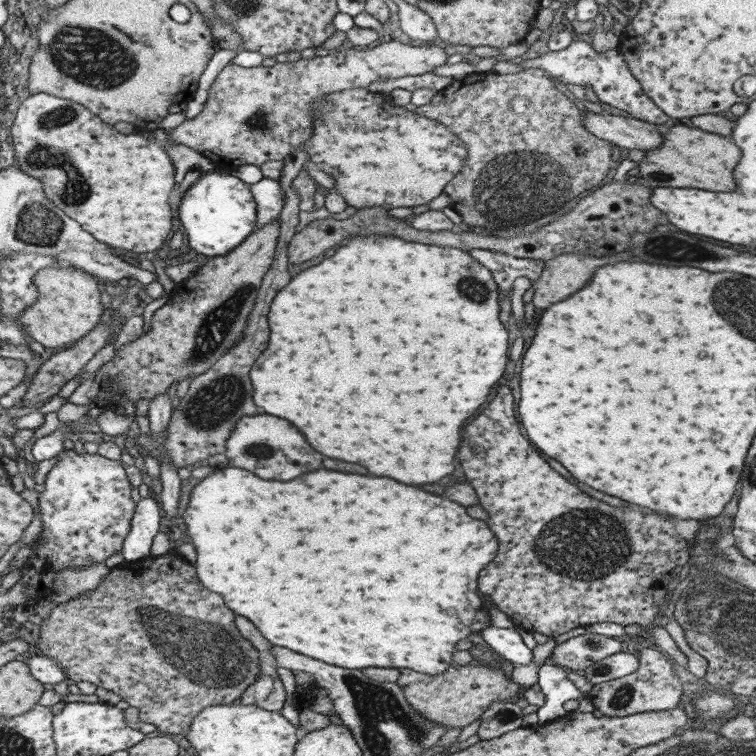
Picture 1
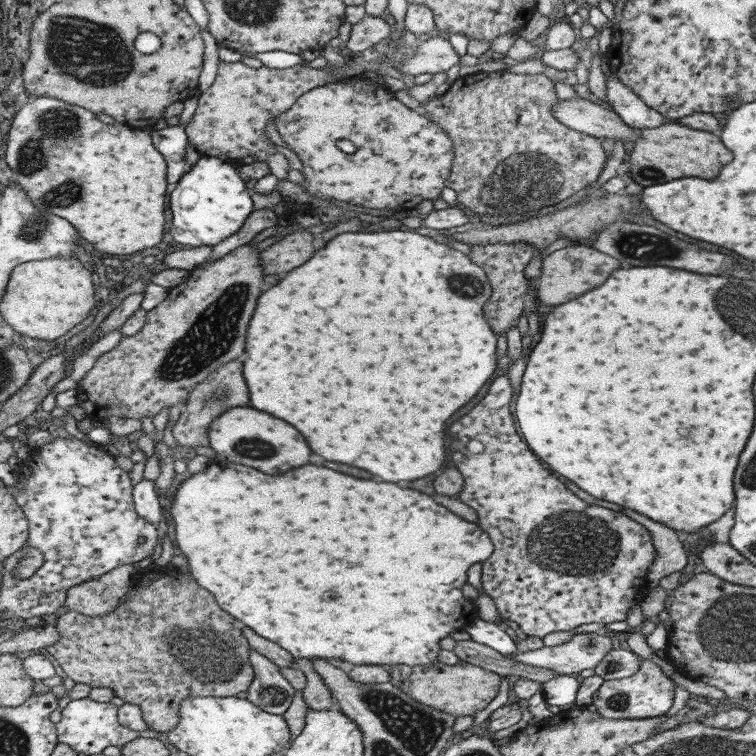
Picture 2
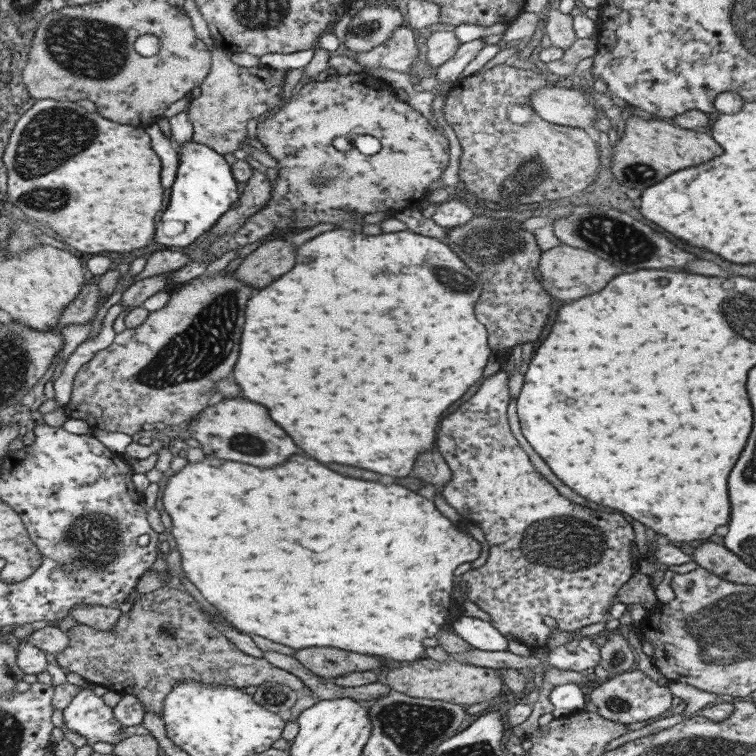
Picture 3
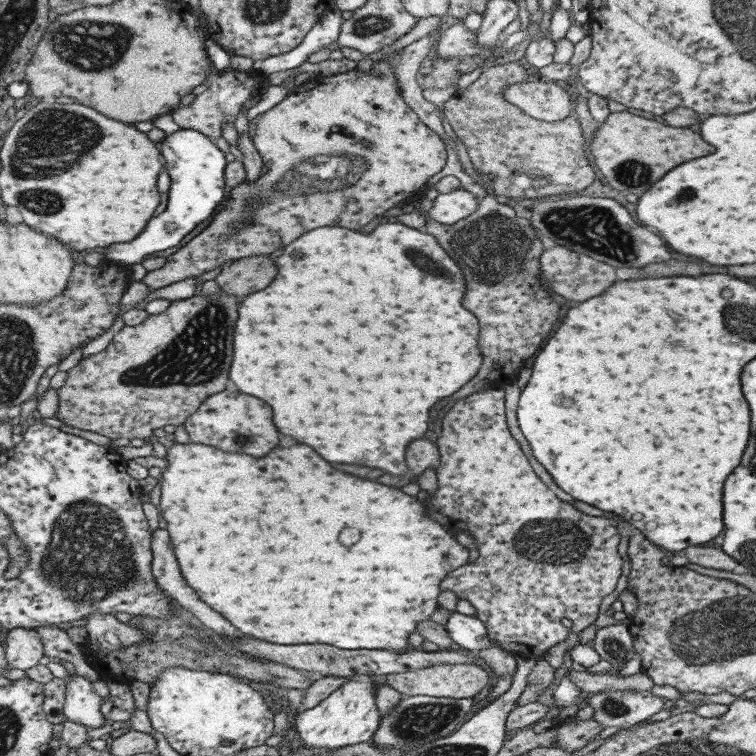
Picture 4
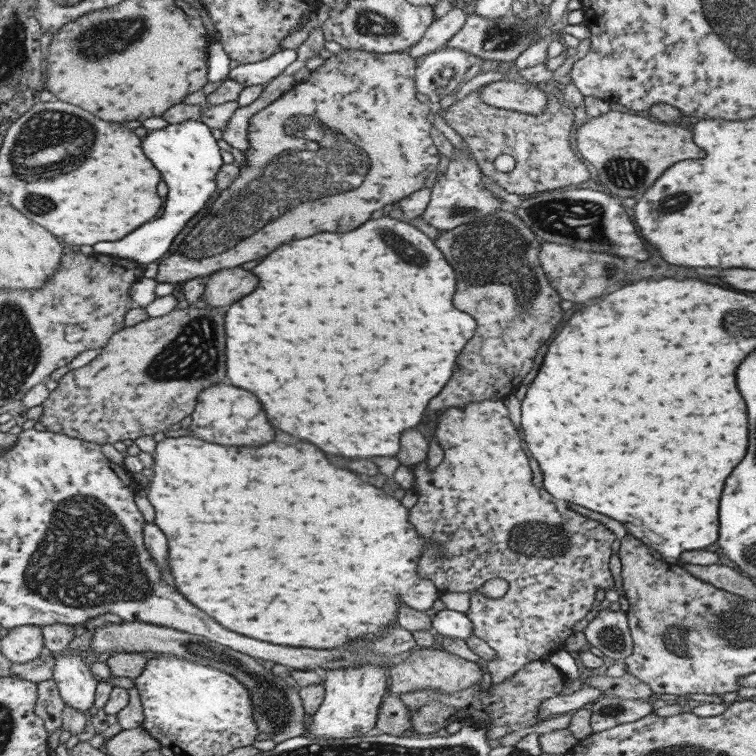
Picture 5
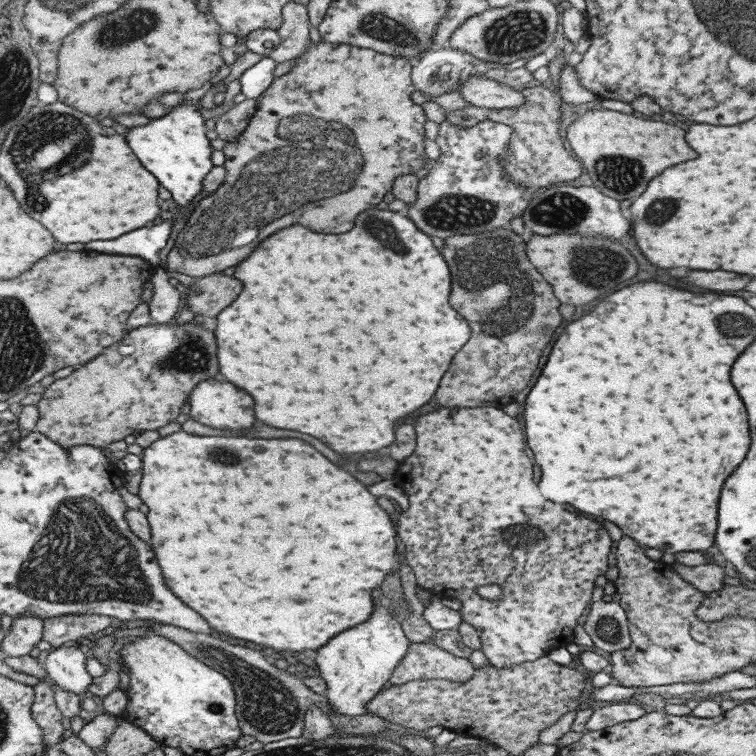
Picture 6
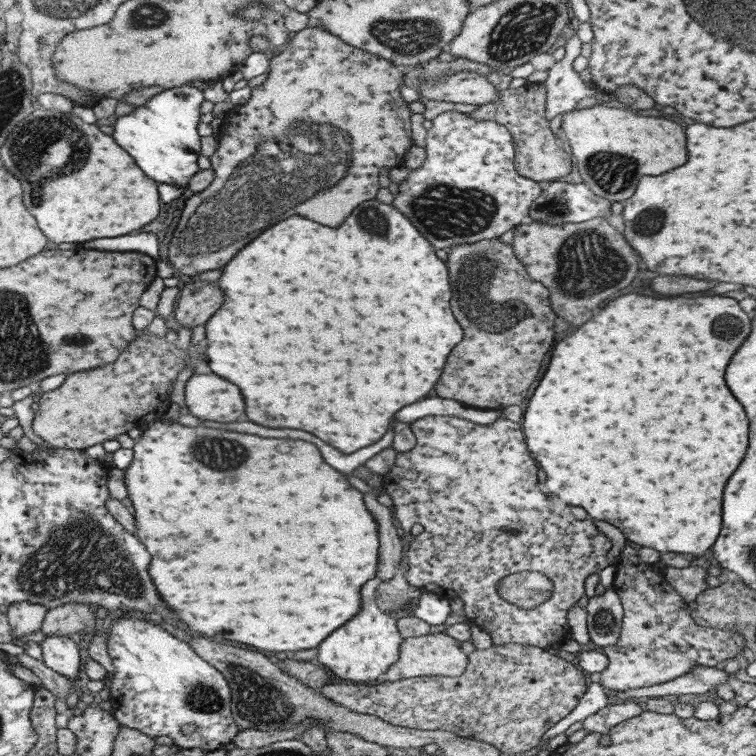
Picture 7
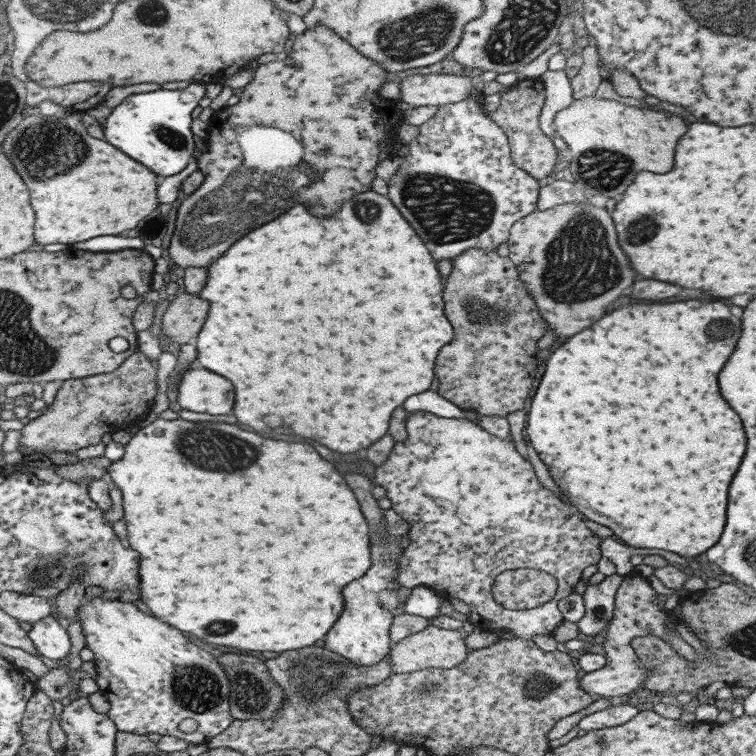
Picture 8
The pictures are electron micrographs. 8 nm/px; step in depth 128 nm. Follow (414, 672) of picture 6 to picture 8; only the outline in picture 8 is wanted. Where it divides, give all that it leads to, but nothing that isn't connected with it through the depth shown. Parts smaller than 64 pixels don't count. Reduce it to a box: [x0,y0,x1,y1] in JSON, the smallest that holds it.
[389,620,474,674]

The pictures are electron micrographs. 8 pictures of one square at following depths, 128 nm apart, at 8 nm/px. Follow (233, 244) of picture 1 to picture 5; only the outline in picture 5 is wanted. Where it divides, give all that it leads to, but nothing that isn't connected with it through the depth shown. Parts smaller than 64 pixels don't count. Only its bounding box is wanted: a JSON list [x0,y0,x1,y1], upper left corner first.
[93,119,221,265]

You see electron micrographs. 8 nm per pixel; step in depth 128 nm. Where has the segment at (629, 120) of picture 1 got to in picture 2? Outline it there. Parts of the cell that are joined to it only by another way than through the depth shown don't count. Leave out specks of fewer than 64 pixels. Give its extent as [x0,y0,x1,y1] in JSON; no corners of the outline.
[552,96,639,142]

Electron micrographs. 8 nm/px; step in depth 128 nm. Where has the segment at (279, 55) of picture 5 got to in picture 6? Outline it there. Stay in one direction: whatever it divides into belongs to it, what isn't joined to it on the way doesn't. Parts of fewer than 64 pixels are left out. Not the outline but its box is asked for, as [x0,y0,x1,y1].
[238,56,277,99]

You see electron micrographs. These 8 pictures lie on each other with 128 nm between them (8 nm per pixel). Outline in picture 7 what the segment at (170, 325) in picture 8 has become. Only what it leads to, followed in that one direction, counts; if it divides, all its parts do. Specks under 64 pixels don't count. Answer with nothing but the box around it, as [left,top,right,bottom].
[172,280,223,329]

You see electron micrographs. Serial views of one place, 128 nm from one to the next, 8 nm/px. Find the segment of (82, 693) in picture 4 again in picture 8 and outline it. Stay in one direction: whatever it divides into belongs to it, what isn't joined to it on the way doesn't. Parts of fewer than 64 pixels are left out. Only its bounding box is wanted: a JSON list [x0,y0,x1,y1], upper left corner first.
[26,615,69,663]

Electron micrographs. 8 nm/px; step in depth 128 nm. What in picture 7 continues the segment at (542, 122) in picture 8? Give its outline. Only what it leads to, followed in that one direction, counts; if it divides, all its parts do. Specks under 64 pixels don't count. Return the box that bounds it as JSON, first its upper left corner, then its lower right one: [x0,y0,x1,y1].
[542,37,597,120]

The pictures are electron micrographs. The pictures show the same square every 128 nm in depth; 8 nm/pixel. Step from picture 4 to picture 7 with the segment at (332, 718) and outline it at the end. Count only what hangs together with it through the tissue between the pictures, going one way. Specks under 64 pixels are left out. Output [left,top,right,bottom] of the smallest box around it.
[317,578,403,684]

